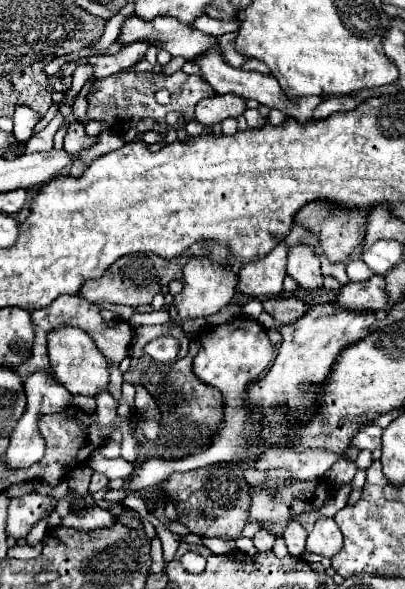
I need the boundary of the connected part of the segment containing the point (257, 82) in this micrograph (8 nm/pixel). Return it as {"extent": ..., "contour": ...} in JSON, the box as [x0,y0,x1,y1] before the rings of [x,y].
{"extent":[194,50,324,122],"contour":[[[210,50],[210,52],[206,52],[206,54],[198,56],[198,58],[194,58],[194,64],[200,68],[200,78],[206,80],[218,94],[228,94],[228,92],[232,92],[232,94],[238,94],[238,96],[242,96],[242,98],[258,100],[260,104],[264,104],[264,106],[268,106],[268,108],[276,108],[276,110],[280,110],[280,112],[284,112],[284,114],[290,112],[292,106],[294,106],[294,108],[298,108],[298,122],[308,122],[308,120],[312,120],[312,110],[324,100],[324,98],[320,96],[310,96],[310,98],[292,100],[292,98],[288,98],[288,96],[282,92],[278,80],[276,80],[272,74],[246,72],[246,70],[240,70],[240,68],[230,68],[230,66],[226,66],[226,62],[222,60],[220,52],[216,52],[216,50]]]}

